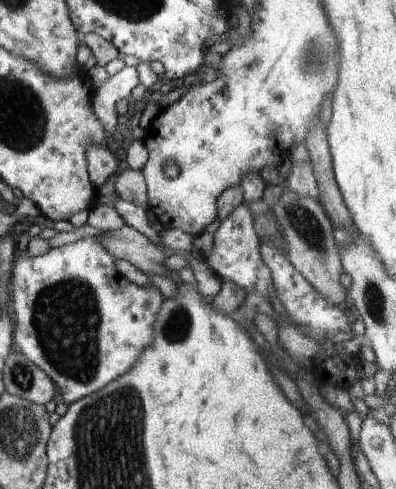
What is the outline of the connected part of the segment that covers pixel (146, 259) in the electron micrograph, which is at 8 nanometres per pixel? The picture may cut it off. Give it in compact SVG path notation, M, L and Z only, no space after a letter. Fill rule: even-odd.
M125 225L121 230L107 231L104 232L102 236L95 238L111 257L115 259L120 258L130 262L138 270L145 273L145 275L158 274L170 276L171 271L164 266L167 255L163 255L156 245L153 245L143 234L140 234L132 227Z

